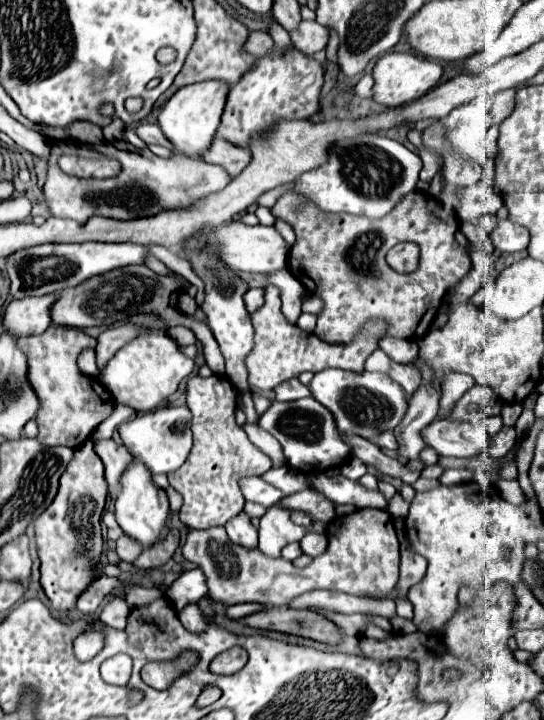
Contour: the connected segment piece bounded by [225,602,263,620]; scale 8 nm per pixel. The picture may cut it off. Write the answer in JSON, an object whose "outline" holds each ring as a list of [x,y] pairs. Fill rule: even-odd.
{"outline":[[[235,604],[235,606],[229,606],[227,610],[225,610],[225,616],[229,618],[229,620],[237,620],[237,618],[241,618],[243,614],[247,616],[247,614],[253,614],[253,612],[257,612],[257,610],[261,610],[263,606],[259,606],[259,604]]]}

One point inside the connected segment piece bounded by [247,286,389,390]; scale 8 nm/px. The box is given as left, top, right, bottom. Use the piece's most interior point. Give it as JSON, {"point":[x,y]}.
{"point":[282,351]}

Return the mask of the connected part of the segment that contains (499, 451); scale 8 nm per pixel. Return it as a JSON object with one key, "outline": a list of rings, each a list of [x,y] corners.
{"outline":[[[503,428],[499,434],[495,434],[495,436],[489,440],[487,454],[489,454],[491,458],[501,458],[501,456],[505,456],[513,446],[515,446],[515,428]]]}

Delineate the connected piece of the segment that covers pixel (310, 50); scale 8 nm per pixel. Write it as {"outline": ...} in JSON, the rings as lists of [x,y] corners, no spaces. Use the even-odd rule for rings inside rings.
{"outline":[[[301,20],[301,24],[289,32],[291,42],[305,54],[315,54],[327,46],[329,32],[317,20]]]}

